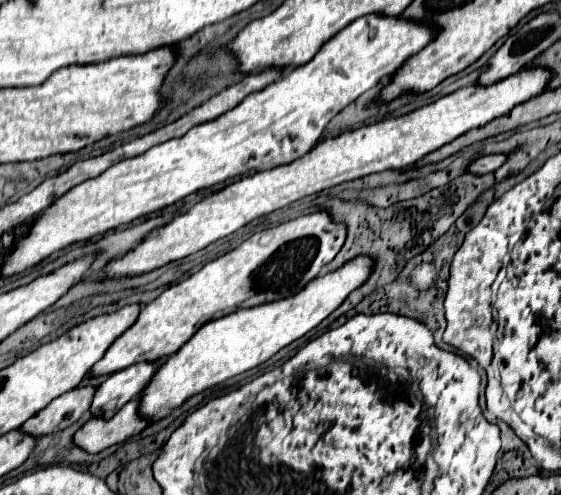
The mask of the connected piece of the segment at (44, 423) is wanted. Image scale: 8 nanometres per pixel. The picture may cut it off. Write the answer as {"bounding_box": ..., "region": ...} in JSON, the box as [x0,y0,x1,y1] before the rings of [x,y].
{"bounding_box":[21,385,97,437],"region":[[[87,385],[63,393],[61,397],[53,399],[47,407],[43,407],[39,413],[35,413],[21,429],[27,429],[31,435],[41,437],[73,425],[85,411],[91,409],[95,391],[97,387]]]}

